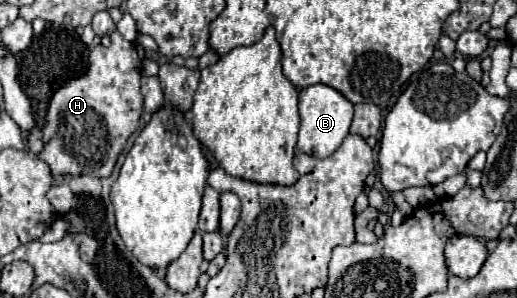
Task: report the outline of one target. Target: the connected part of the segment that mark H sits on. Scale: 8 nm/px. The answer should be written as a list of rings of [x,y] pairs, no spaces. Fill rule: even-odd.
[[[118,31],[112,33],[112,45],[110,47],[94,47],[88,55],[88,69],[82,77],[72,79],[64,83],[52,97],[48,115],[46,115],[46,127],[42,129],[42,141],[44,151],[40,153],[40,159],[46,161],[52,167],[54,175],[92,175],[92,177],[110,177],[116,159],[120,151],[124,149],[128,137],[138,129],[138,121],[144,107],[144,97],[141,93],[142,62],[134,43],[126,41]]]

